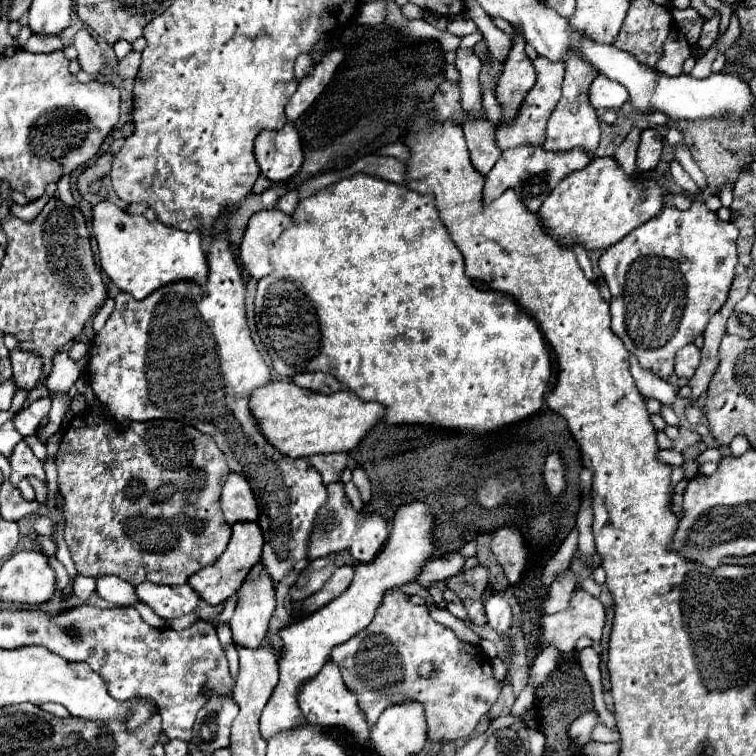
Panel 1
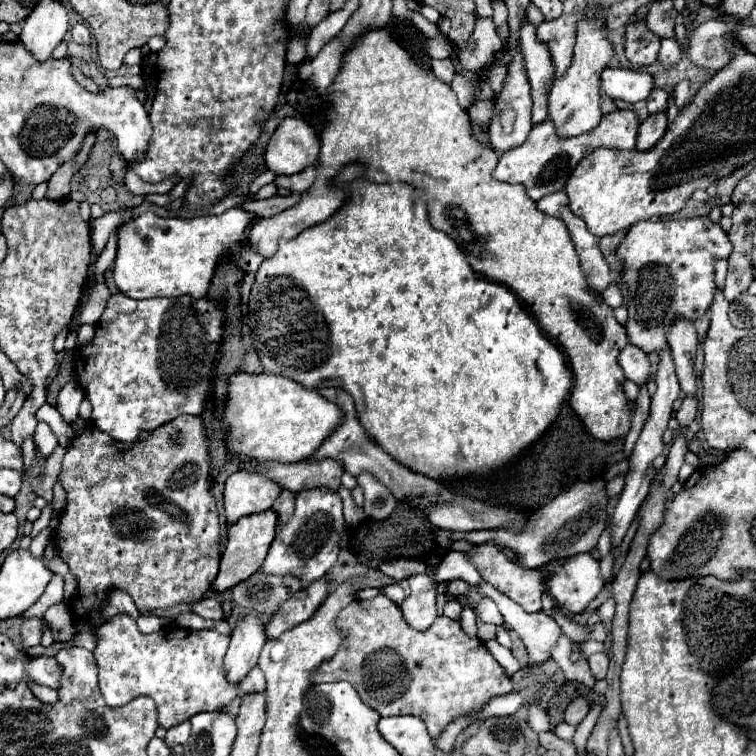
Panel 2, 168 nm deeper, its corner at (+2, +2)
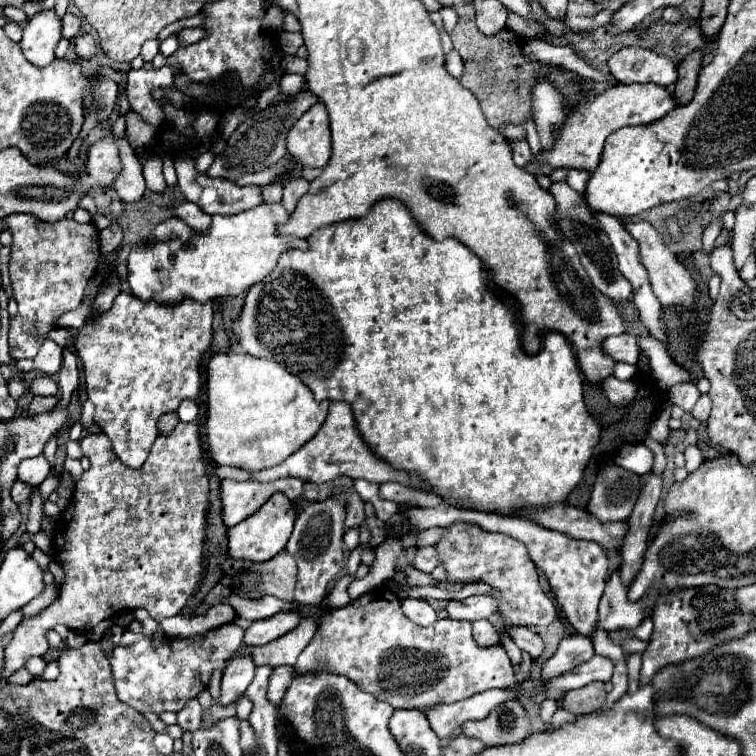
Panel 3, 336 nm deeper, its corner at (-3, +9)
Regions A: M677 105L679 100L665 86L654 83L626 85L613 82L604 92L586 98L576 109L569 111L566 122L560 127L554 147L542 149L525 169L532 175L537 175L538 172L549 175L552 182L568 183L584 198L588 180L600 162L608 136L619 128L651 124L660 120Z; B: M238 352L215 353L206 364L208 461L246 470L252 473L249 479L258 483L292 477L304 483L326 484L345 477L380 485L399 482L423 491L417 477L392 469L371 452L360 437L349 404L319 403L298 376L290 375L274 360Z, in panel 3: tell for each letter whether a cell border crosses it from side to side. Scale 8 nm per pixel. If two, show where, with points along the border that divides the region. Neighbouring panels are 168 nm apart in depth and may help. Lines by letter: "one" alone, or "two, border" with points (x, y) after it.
A: two, border (591, 172), (586, 169), (573, 167), (555, 167), (549, 174)
B: two, border (330, 403), (325, 419), (320, 427), (303, 445), (280, 463), (252, 473)

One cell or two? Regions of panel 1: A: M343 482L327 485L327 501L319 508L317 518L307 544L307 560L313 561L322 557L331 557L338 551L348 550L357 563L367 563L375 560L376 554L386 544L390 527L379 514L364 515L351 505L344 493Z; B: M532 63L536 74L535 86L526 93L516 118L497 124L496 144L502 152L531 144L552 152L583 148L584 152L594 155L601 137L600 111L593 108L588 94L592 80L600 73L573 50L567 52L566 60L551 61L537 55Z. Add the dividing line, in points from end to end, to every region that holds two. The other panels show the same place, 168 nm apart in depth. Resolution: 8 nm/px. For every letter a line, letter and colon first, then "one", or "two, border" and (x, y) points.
A: one
B: two, border (564, 60), (561, 95), (548, 117), (542, 145)

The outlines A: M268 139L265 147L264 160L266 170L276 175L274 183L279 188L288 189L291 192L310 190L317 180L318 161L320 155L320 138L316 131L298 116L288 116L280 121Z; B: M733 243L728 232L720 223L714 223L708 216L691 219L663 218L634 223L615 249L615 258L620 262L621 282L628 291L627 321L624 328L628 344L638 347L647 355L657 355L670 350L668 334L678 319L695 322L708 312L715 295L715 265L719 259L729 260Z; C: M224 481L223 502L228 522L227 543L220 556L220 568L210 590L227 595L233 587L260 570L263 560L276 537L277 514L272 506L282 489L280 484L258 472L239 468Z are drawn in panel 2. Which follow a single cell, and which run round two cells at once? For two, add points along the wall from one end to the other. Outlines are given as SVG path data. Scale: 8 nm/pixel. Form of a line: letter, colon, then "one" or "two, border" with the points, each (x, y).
A: two, border (315, 164), (309, 164), (292, 174), (276, 176)
B: one
C: two, border (271, 509), (267, 508), (260, 512), (240, 516), (228, 525)

